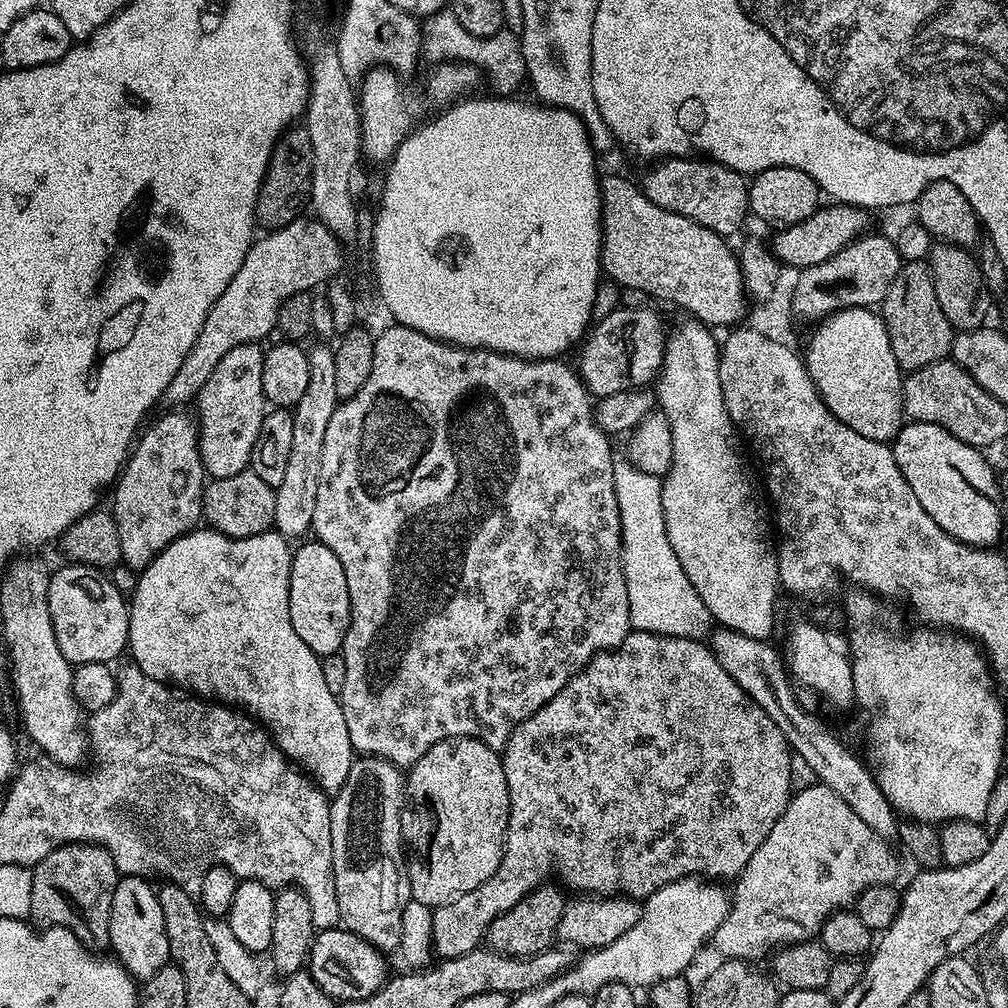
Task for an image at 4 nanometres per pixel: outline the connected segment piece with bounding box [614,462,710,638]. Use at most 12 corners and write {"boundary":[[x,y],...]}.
{"boundary":[[616,464],[630,625],[710,617],[668,541],[661,477]]}

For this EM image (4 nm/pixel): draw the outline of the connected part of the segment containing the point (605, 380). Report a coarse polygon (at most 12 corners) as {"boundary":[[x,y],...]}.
{"boundary":[[650,309],[595,321],[578,375],[596,398],[657,379],[666,331]]}

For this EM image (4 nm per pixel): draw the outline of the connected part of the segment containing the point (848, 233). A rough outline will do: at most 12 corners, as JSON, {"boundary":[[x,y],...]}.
{"boundary":[[828,202],[771,237],[792,270],[869,231],[869,209]]}

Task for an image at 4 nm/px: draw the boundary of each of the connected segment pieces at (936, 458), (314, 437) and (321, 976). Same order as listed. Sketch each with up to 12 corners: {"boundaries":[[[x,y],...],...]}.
{"boundaries":[[[908,422],[890,444],[922,510],[996,546],[1006,518],[983,451]],[[307,349],[310,378],[291,409],[294,439],[274,528],[312,527],[326,426],[338,397],[335,351]],[[343,926],[315,933],[314,982],[361,1000],[389,979],[385,953]]]}

